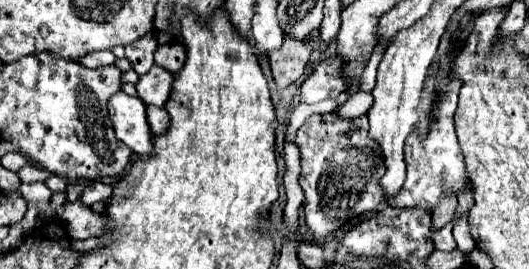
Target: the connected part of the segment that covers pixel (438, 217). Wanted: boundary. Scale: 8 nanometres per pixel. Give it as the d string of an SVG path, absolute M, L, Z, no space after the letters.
M443 196L443 200L441 200L441 202L437 204L437 208L431 212L433 226L435 226L435 228L443 228L447 222L451 222L453 216L455 216L455 208L457 208L455 196Z

